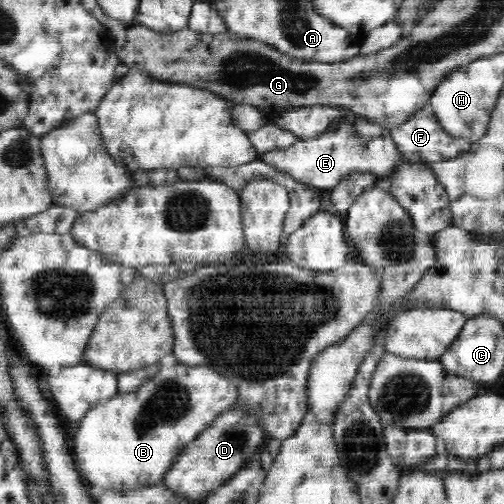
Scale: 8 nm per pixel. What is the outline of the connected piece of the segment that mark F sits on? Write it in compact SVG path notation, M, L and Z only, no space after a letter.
M428 103L422 106L422 110L415 111L406 122L402 122L402 126L392 128L389 135L396 142L397 150L400 150L405 158L413 159L413 162L420 162L421 164L458 158L458 156L466 154L473 144L472 139L454 138L449 131L444 130Z

